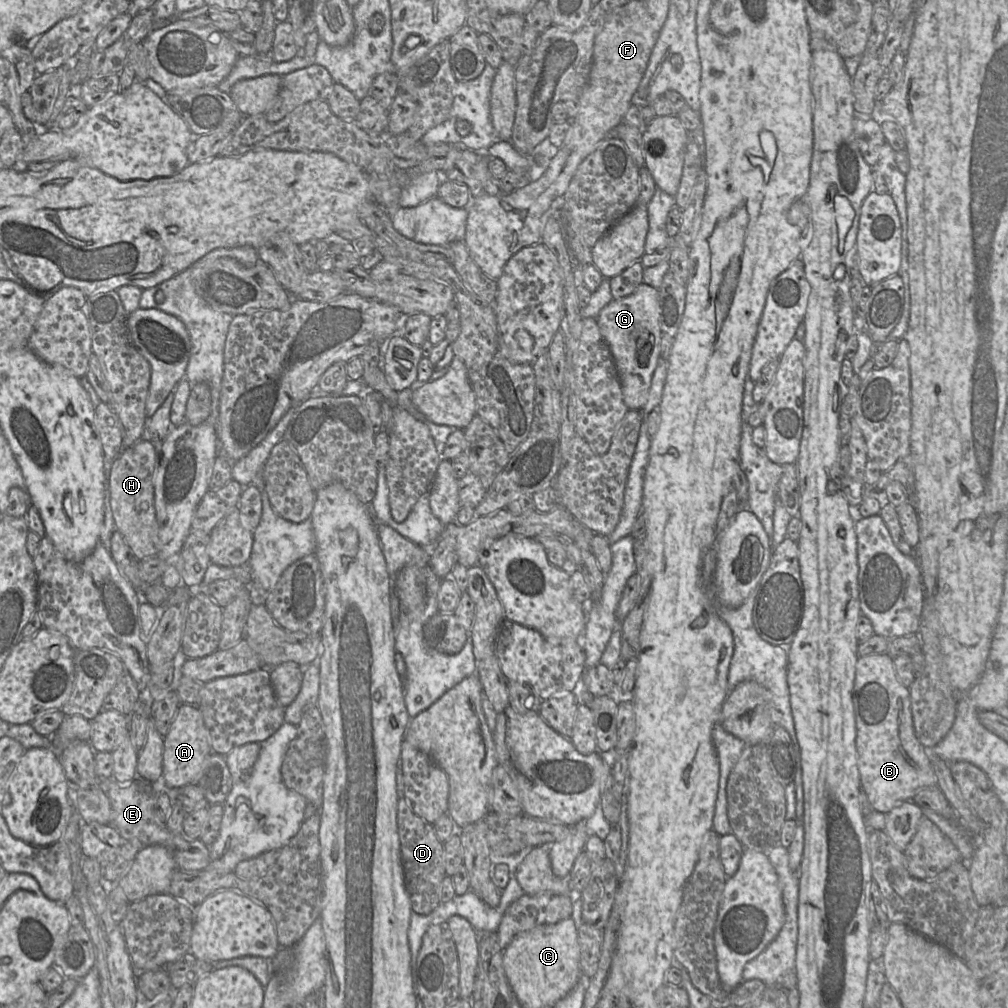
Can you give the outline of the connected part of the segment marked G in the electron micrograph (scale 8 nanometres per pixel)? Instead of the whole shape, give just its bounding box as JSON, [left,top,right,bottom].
[596,283,662,411]

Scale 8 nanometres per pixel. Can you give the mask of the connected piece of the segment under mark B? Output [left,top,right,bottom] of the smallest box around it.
[852,653,937,814]

